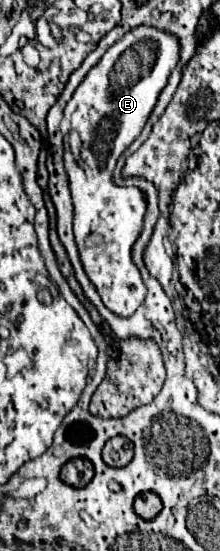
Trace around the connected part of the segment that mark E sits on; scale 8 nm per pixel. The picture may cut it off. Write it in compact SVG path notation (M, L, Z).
M138 26L136 30L130 30L120 42L108 48L102 60L84 76L84 80L80 82L74 96L64 108L64 116L70 120L72 128L80 134L80 140L82 140L82 148L80 148L82 160L78 162L74 158L66 158L64 162L68 182L70 182L70 194L74 202L74 238L76 238L80 262L84 266L86 276L96 286L104 306L118 316L132 316L132 312L136 312L136 308L144 302L144 296L146 296L146 286L130 256L132 244L142 230L146 200L142 192L134 186L130 188L114 186L112 172L114 172L116 160L122 156L122 152L132 144L132 140L136 140L136 136L144 128L158 100L158 94L166 86L168 76L178 62L178 50L180 50L178 40L172 34L160 32L150 26Z

